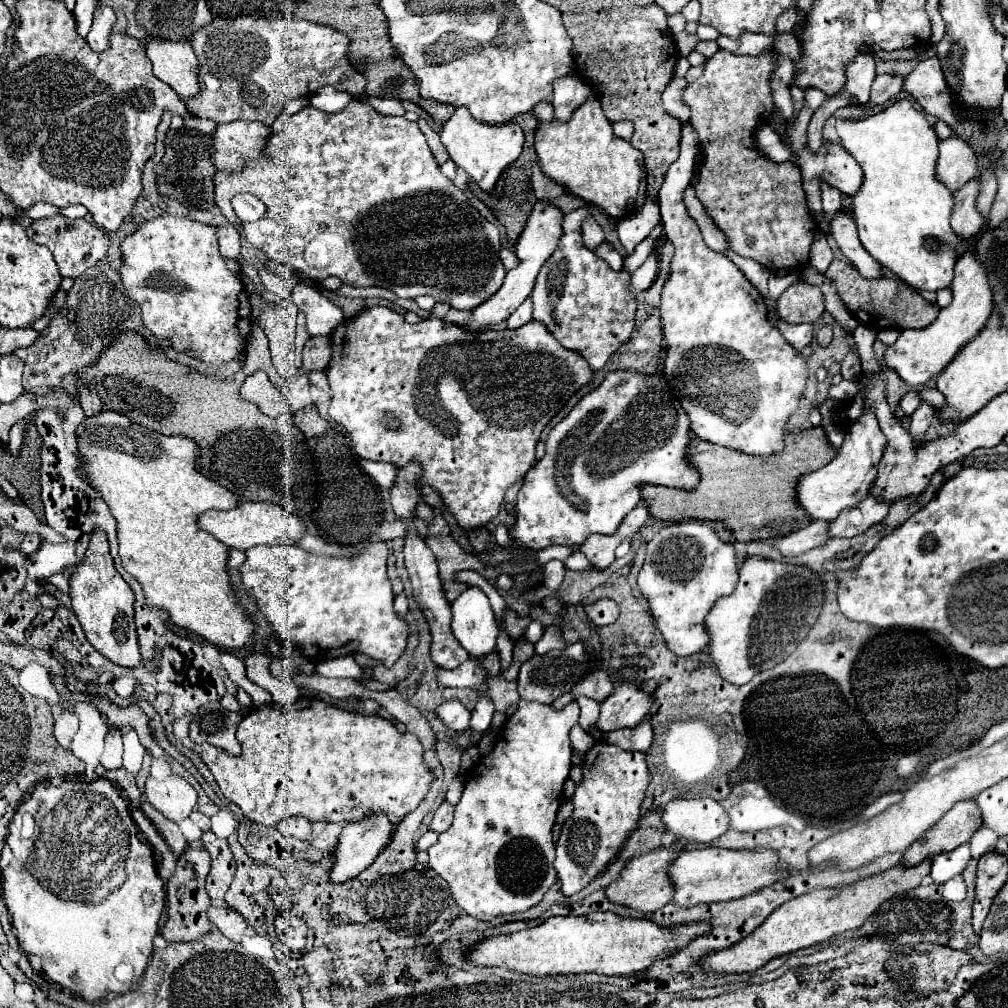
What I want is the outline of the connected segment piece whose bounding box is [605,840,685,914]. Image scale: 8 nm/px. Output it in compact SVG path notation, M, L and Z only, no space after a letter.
M673 840L667 846L659 846L659 848L651 850L651 852L645 852L645 854L633 858L625 866L621 876L611 886L607 886L607 890L605 890L607 898L611 902L615 902L615 904L629 906L629 908L633 908L637 912L643 912L643 914L663 908L665 904L671 902L671 896L675 894L671 878L667 876L667 868L669 868L671 862L675 862L679 852L683 852L683 850L685 850L685 842L683 840Z

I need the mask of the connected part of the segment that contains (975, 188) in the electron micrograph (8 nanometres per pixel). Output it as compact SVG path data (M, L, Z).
M973 178L961 190L953 194L953 212L951 212L951 228L963 240L969 242L977 236L983 226L983 216L975 208L975 198L979 194L979 180Z

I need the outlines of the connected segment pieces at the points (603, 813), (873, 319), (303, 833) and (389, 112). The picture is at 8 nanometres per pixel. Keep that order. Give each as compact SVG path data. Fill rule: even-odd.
M595 744L587 754L585 754L585 764L583 764L583 782L577 786L573 804L575 810L573 814L565 820L561 838L557 840L557 858L555 858L555 870L557 870L557 880L561 882L561 892L565 896L573 896L579 890L583 890L591 880L595 880L597 874L601 874L611 860L619 854L623 844L629 840L629 836L639 828L639 818L641 818L641 804L645 798L645 790L651 782L651 772L645 762L643 752L625 752L617 746L611 744Z
M833 260L827 274L835 284L837 284L837 292L841 294L843 304L857 316L857 320L861 324L867 324L869 328L873 328L875 332L893 328L893 330L907 330L907 328L925 328L927 324L931 324L935 320L935 316L939 314L939 306L931 304L927 300L923 300L917 290L913 290L911 286L907 286L905 282L891 282L889 278L881 278L881 280L865 280L853 264L849 262L841 262L841 260Z
M301 816L287 818L277 828L283 832L283 836L293 836L293 838L299 838L299 840L305 840L311 834L311 822L303 820Z
M369 98L369 104L383 116L403 116L405 108L395 98Z

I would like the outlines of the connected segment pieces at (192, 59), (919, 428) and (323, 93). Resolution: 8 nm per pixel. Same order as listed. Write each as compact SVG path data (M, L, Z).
M147 36L147 58L153 62L155 76L169 84L179 98L199 94L199 62L189 42Z
M921 402L919 408L911 414L911 428L909 428L909 432L915 438L915 442L923 440L923 434L929 428L929 424L933 422L933 418L935 418L935 406L929 404L929 402Z
M323 86L323 88L319 88L319 90L311 96L311 106L321 108L321 110L325 110L325 112L343 110L347 102L349 102L349 98L347 98L343 92L335 90L333 86Z

